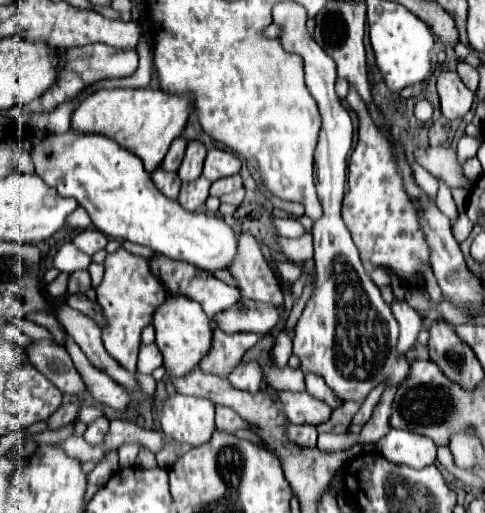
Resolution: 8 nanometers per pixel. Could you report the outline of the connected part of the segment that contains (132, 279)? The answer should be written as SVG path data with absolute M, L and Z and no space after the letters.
M120 248L114 254L108 254L104 260L104 278L96 288L98 304L104 310L104 326L102 326L102 342L104 348L124 366L128 372L136 372L136 358L138 358L138 348L142 344L140 334L142 328L152 322L152 310L156 304L164 302L166 290L162 282L150 272L148 260L136 254L126 252Z

